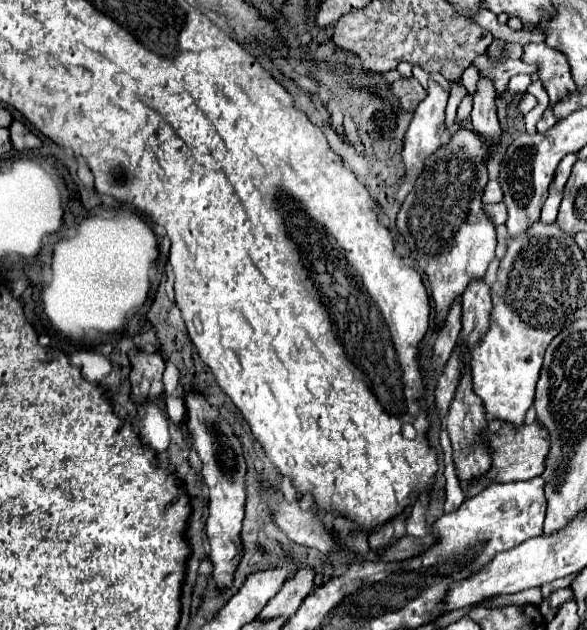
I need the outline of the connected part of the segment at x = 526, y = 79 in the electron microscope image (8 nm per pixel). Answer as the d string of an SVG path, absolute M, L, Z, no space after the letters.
M519 74L515 77L512 77L508 83L507 89L510 94L517 95L520 92L526 92L527 87L531 83L530 75L528 74Z

